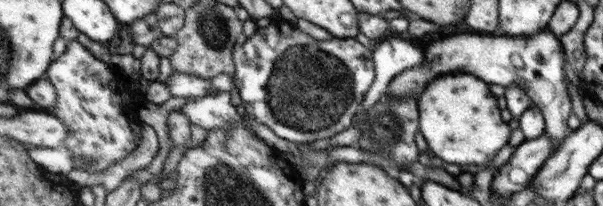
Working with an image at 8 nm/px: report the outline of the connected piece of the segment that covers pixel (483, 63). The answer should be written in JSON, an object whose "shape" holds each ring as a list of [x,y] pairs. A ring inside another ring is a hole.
{"shape":[[[548,28],[533,36],[501,35],[495,37],[492,34],[480,34],[478,32],[462,33],[452,37],[442,37],[441,40],[424,46],[424,48],[426,62],[421,67],[407,69],[395,76],[389,85],[387,99],[389,97],[415,97],[418,102],[418,98],[427,83],[435,80],[439,75],[449,74],[449,72],[465,72],[465,74],[473,74],[477,78],[485,80],[487,84],[501,84],[504,87],[511,85],[523,87],[529,98],[533,99],[535,106],[542,112],[546,122],[544,134],[552,138],[555,149],[561,146],[563,139],[570,133],[571,129],[567,125],[567,119],[572,110],[571,99],[565,83],[567,78],[564,70],[565,51],[560,38],[557,38]]]}

